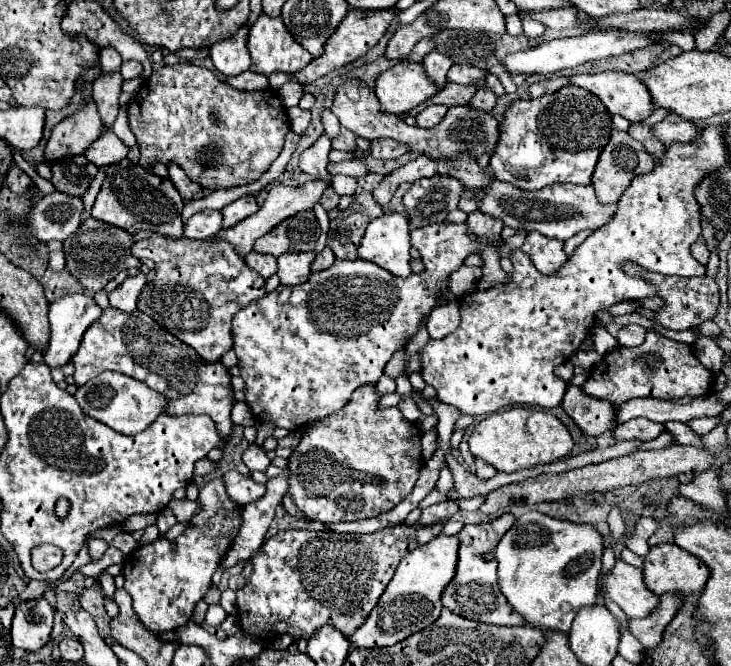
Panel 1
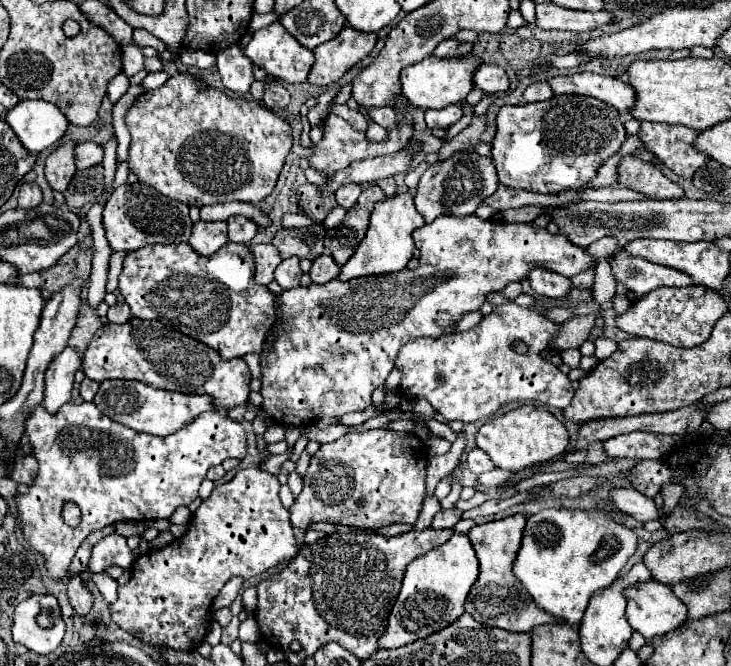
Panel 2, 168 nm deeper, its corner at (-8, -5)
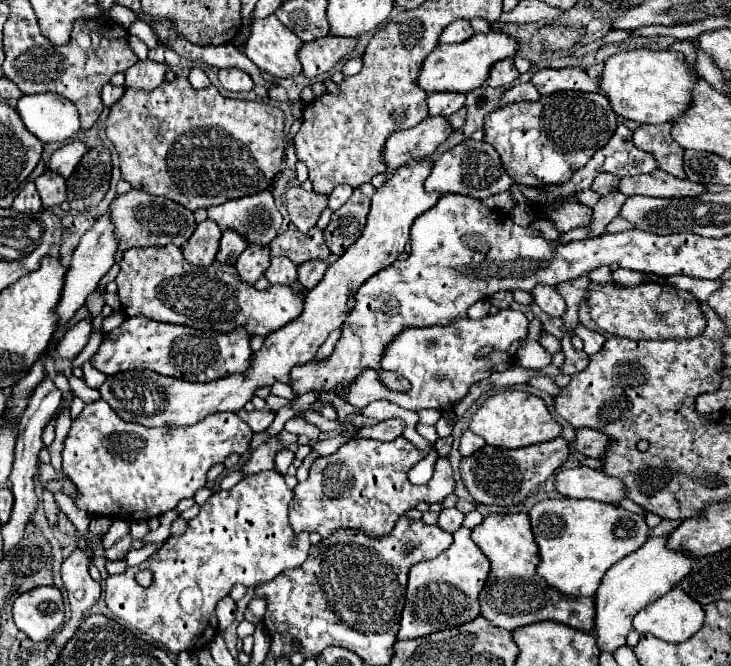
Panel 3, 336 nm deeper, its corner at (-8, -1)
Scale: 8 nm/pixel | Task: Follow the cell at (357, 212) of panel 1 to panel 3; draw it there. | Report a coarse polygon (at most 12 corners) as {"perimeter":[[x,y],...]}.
{"perimeter":[[375,187],[353,189],[323,231],[337,257],[361,235]]}

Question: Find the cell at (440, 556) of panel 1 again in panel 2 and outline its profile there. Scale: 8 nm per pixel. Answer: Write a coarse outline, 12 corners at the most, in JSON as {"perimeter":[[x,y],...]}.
{"perimeter":[[467,535],[405,571],[381,649],[423,639],[463,615],[479,575]]}

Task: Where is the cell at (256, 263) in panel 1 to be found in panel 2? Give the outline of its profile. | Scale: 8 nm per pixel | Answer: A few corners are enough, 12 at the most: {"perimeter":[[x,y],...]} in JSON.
{"perimeter":[[271,243],[251,245],[255,283],[269,285],[281,257]]}

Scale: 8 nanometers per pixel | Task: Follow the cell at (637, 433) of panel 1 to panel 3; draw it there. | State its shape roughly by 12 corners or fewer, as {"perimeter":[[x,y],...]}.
{"perimeter":[[575,429],[575,451],[603,457],[611,439],[599,431]]}

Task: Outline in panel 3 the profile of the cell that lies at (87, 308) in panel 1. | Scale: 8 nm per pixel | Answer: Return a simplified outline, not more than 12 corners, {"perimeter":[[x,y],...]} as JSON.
{"perimeter":[[51,379],[35,387],[19,419],[9,523],[3,555],[15,547],[37,509],[33,475],[41,433],[63,393]]}

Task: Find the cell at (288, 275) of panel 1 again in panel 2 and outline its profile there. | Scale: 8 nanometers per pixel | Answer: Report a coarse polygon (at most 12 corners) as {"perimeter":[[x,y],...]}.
{"perimeter":[[285,259],[275,281],[283,289],[299,287],[301,267],[299,259]]}

